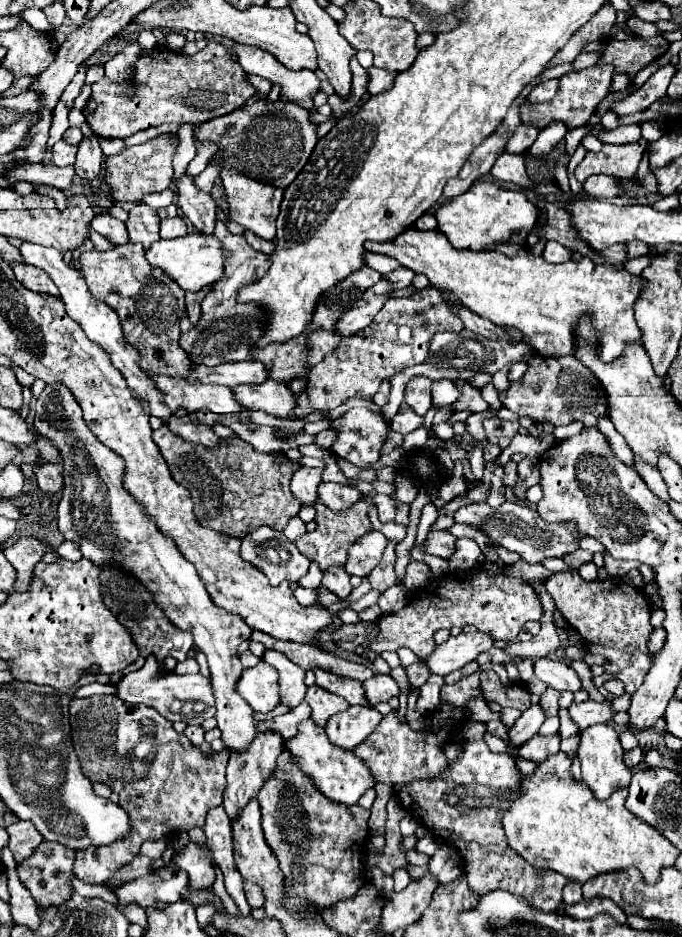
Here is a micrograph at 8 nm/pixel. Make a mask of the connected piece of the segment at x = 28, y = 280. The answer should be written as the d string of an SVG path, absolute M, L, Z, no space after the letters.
M23 261L21 263L13 263L11 267L15 271L17 281L23 283L27 289L37 291L37 293L51 293L51 295L59 297L55 283L51 281L51 277L43 269L37 269L33 265L25 265Z

